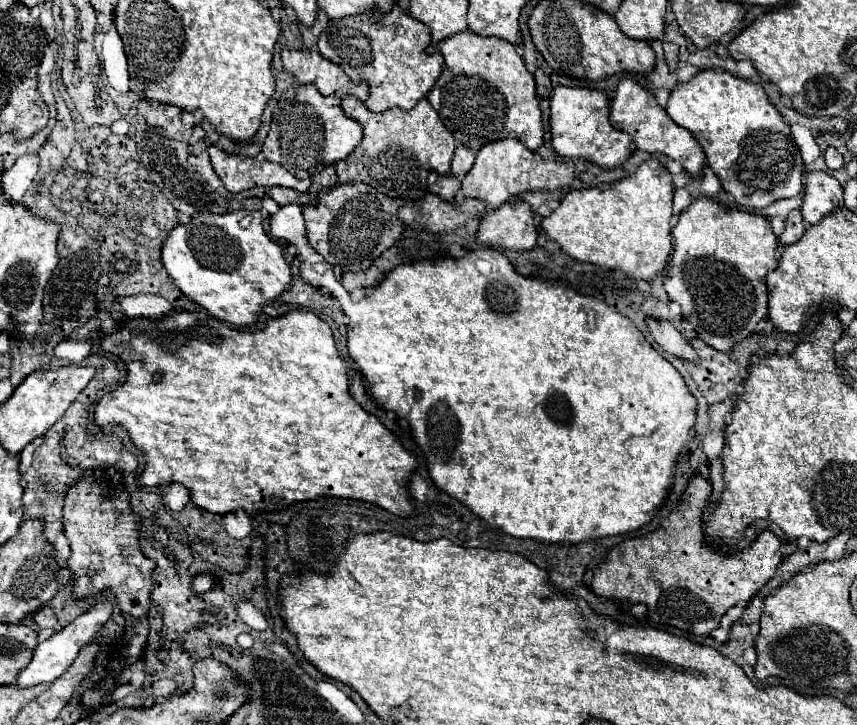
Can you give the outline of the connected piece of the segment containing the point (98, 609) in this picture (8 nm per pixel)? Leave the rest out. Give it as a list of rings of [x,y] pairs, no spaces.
[[[109,601],[105,603],[95,603],[87,613],[79,615],[71,625],[67,625],[65,629],[61,629],[59,633],[51,635],[47,641],[39,643],[33,651],[33,659],[31,663],[17,675],[17,685],[19,687],[33,687],[33,685],[39,685],[39,683],[53,683],[59,675],[63,675],[67,671],[67,667],[73,663],[73,659],[77,657],[79,649],[87,643],[93,641],[95,633],[107,623],[109,615],[113,611],[113,605]]]

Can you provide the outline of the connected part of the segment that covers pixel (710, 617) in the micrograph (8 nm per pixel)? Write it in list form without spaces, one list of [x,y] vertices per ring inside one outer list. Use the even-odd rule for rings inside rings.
[[[699,475],[693,477],[681,497],[681,503],[657,531],[637,539],[627,539],[611,549],[607,561],[595,571],[591,583],[593,593],[623,607],[643,603],[649,615],[655,615],[655,611],[659,613],[663,625],[677,627],[695,637],[709,635],[717,629],[729,607],[741,601],[751,601],[753,595],[773,579],[781,563],[781,543],[775,533],[763,531],[751,547],[727,557],[715,555],[705,545],[701,531],[701,517],[709,499],[711,483]]]

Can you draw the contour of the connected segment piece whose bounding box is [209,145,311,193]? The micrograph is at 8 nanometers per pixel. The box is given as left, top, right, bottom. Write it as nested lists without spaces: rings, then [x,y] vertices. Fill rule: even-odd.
[[[213,145],[209,147],[209,157],[217,177],[231,193],[253,189],[253,187],[271,189],[275,185],[283,185],[299,193],[307,193],[311,185],[311,179],[297,179],[291,173],[287,173],[285,167],[279,167],[279,163],[229,155]]]

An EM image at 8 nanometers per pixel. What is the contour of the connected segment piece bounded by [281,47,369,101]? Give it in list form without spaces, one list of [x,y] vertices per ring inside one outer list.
[[[283,47],[281,51],[283,69],[291,73],[297,83],[309,85],[313,83],[321,95],[355,95],[359,101],[365,101],[369,97],[369,87],[365,83],[355,85],[335,63],[323,59],[317,49],[307,51],[293,51]]]

